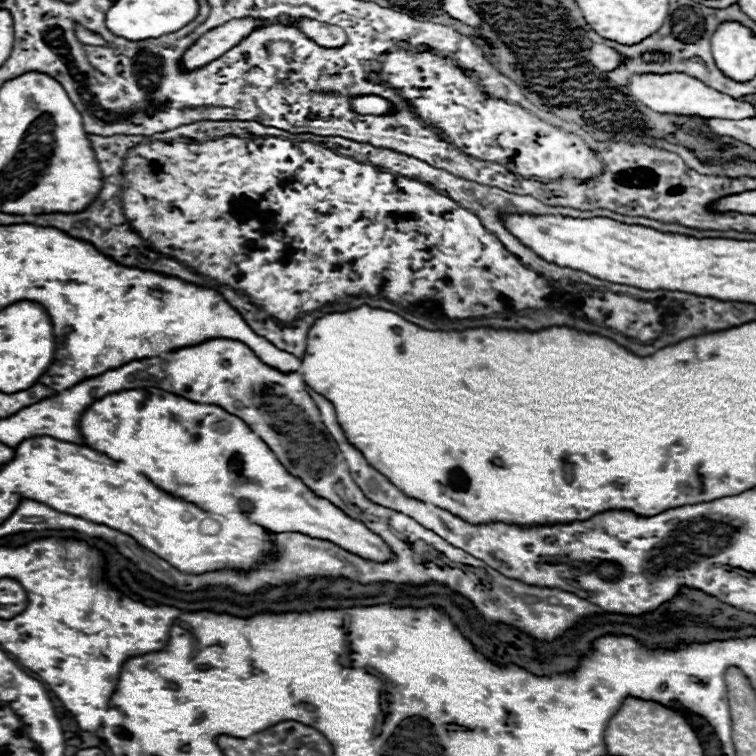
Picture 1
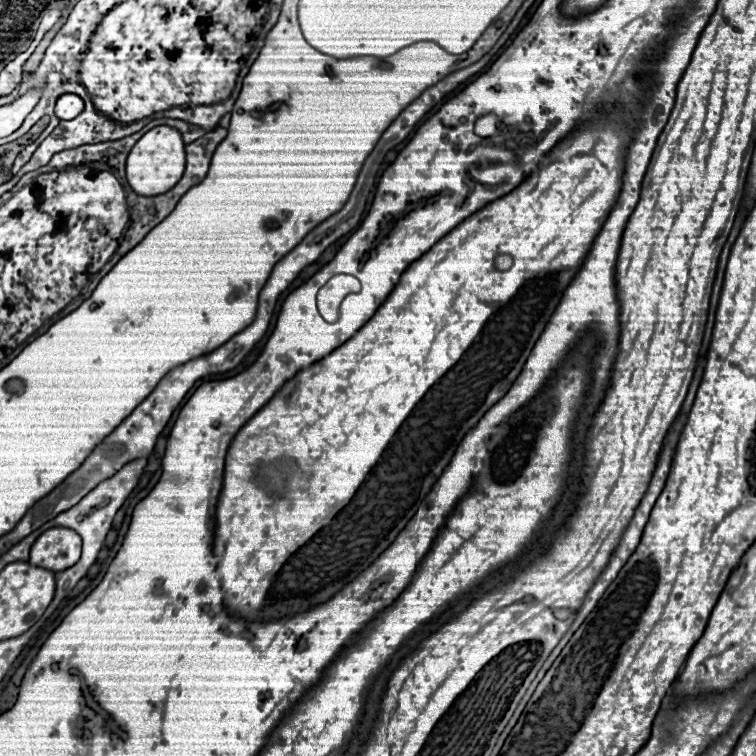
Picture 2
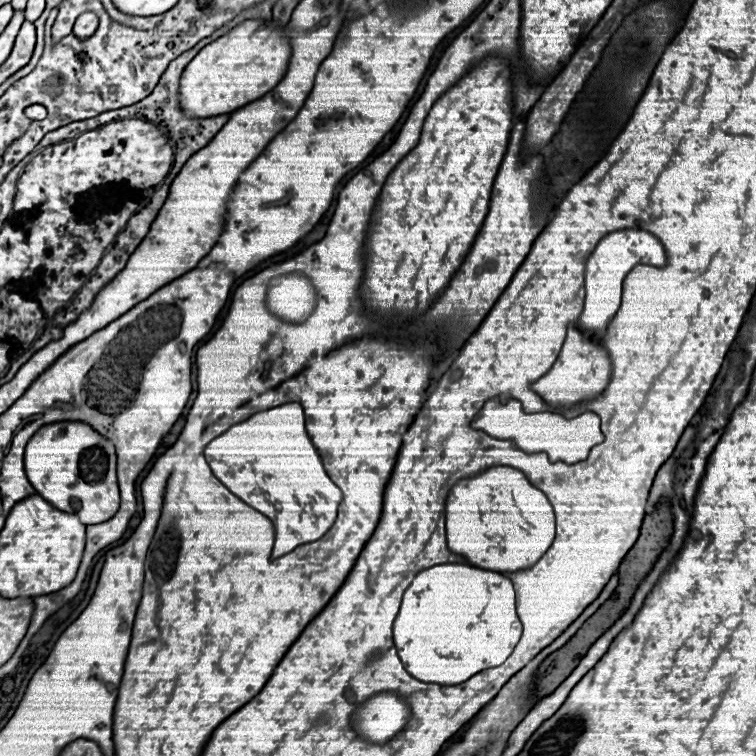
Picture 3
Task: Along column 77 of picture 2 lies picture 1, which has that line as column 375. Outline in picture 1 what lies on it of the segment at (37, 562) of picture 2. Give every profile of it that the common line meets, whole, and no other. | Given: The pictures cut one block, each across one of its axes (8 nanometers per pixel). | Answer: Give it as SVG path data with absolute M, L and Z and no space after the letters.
M138 388L108 394L94 402L80 420L86 444L114 460L134 462L138 458L140 472L146 474L162 490L194 502L216 516L248 516L272 532L300 532L310 538L330 540L332 544L364 556L364 560L390 560L388 544L368 530L360 520L352 520L340 512L332 502L318 498L302 480L296 480L276 458L274 452L244 424L244 420L228 414L220 406L196 404L160 388Z

